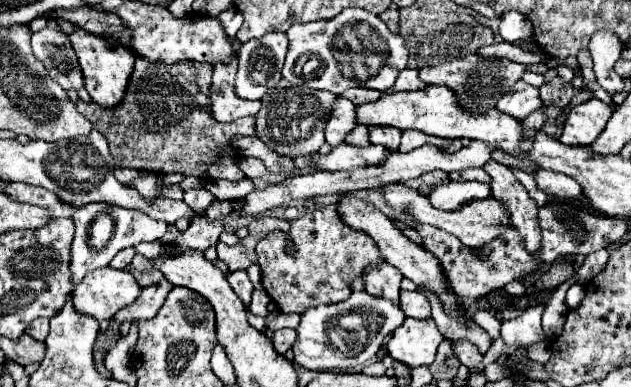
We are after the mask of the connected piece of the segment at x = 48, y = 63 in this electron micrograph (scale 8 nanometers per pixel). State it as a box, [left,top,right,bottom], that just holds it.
[32,28,84,92]

